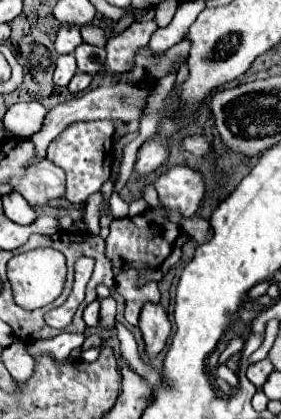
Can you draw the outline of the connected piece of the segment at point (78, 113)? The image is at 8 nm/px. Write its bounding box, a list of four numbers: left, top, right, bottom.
[30,84,154,162]

